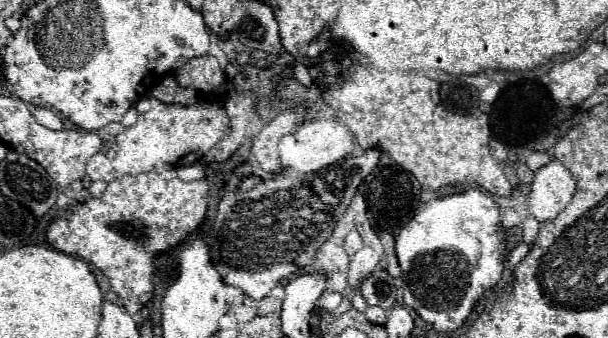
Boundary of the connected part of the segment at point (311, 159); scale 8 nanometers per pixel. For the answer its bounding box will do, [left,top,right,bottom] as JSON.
[279,117,355,173]

